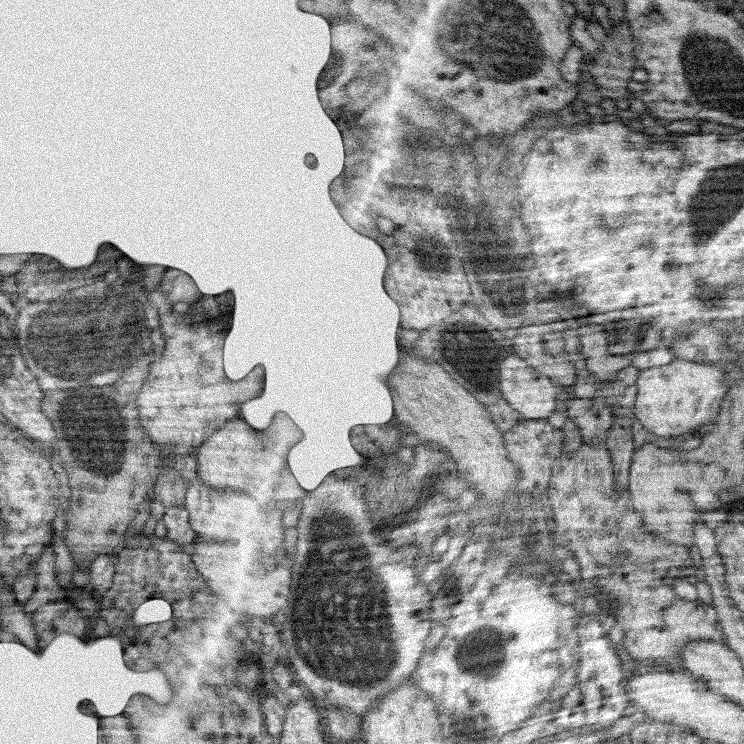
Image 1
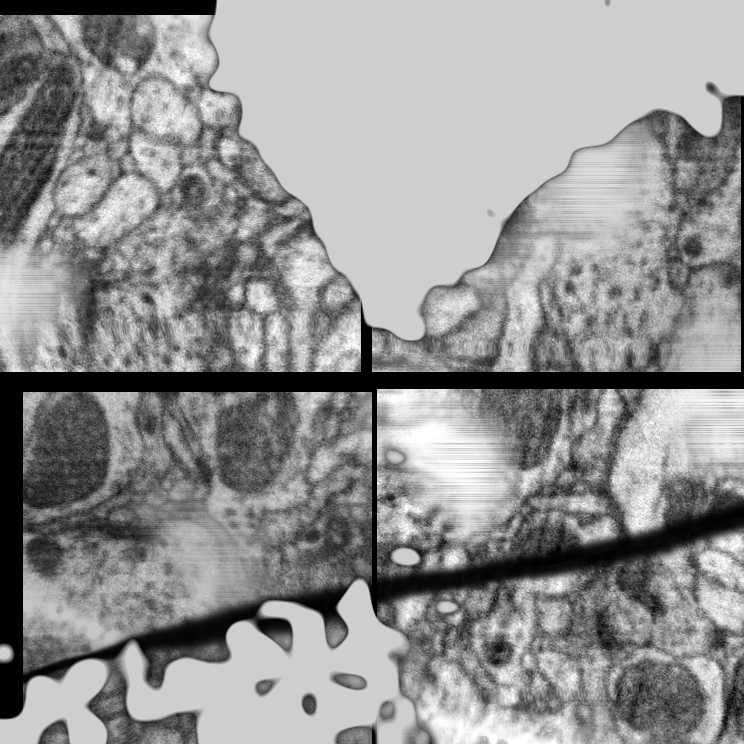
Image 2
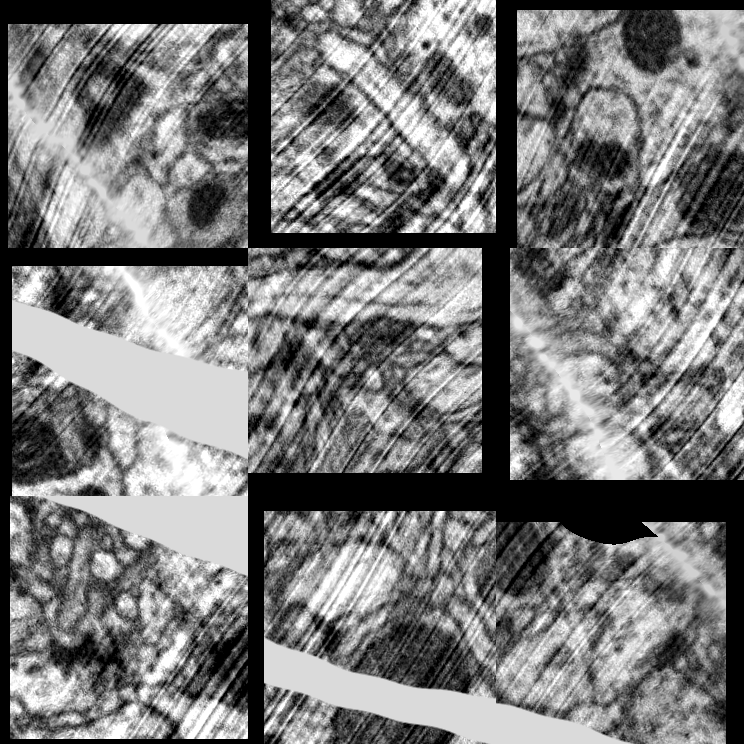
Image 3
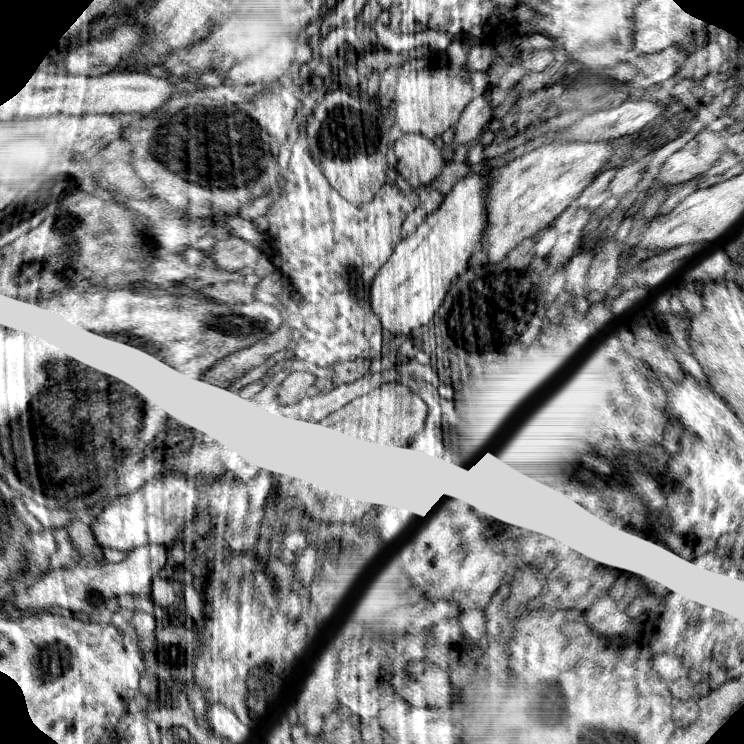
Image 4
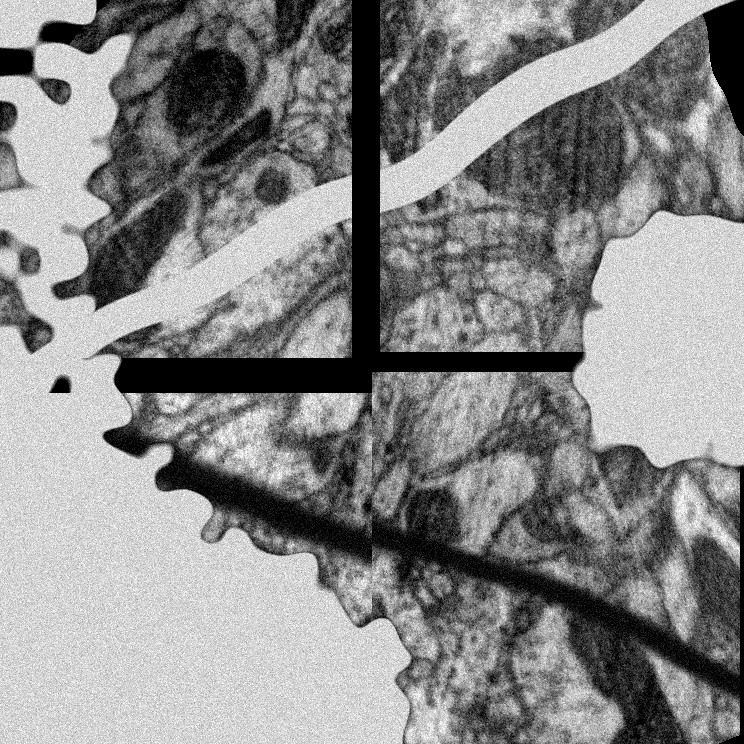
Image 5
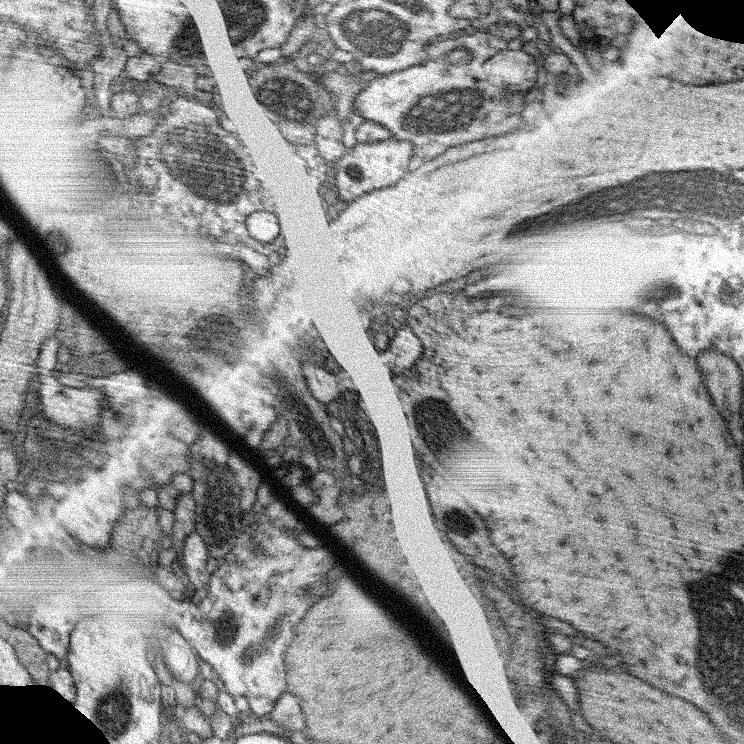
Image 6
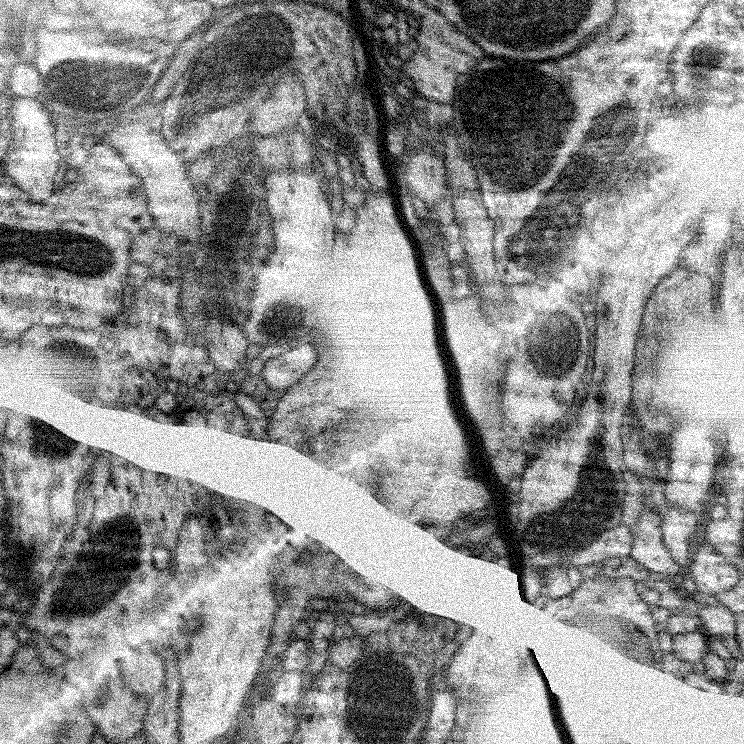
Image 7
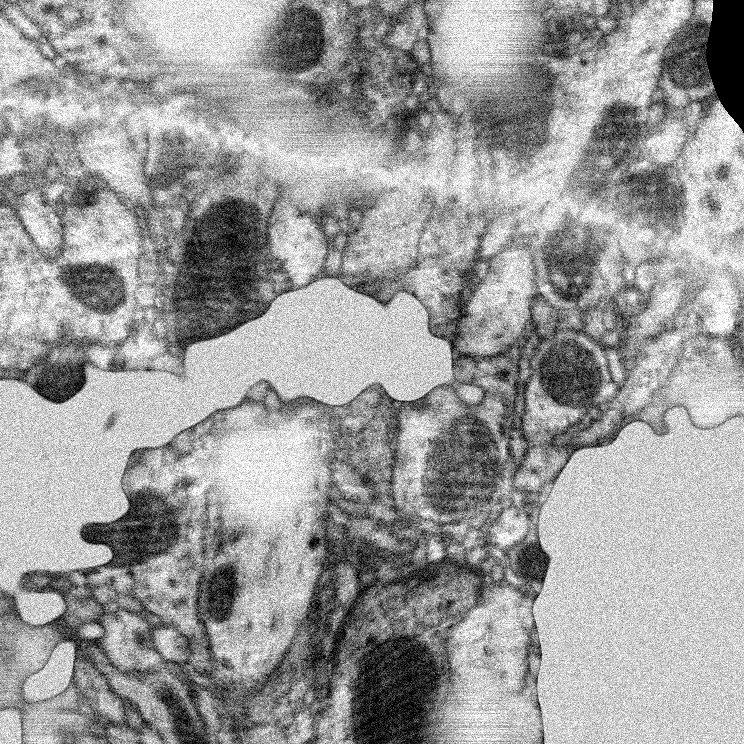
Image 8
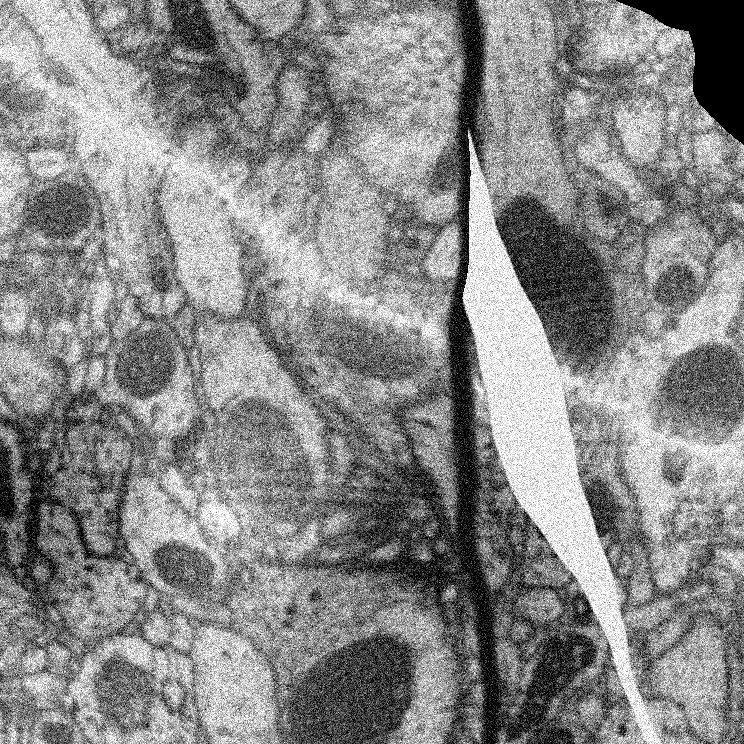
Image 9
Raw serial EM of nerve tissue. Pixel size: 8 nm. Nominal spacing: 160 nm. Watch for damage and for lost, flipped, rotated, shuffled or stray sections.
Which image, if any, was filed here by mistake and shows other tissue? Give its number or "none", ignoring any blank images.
6

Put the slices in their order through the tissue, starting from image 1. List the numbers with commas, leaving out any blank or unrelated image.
1, 2, 3, 4, 5, 7, 8, 9

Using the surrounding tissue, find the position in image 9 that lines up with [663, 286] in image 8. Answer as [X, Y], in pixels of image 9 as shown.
[58, 276]

